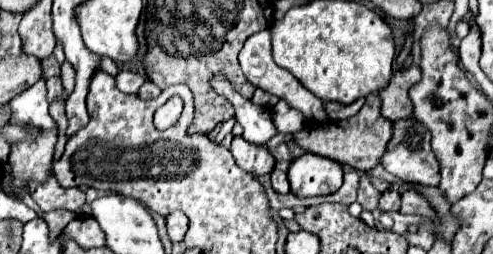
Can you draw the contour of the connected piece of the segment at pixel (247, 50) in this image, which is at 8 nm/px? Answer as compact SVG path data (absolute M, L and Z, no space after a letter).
M263 29L263 31L251 35L251 37L245 41L245 45L243 45L241 53L239 53L239 63L241 63L241 69L243 69L245 77L247 77L255 87L259 87L259 89L263 89L263 91L267 91L267 93L271 93L271 95L277 95L279 99L287 101L293 109L299 109L299 111L305 115L305 119L307 119L309 123L325 123L325 121L329 121L329 115L327 115L327 111L325 111L325 103L323 103L319 97L311 95L289 71L283 71L283 69L273 61L273 55L271 55L271 31L269 31L269 29Z

